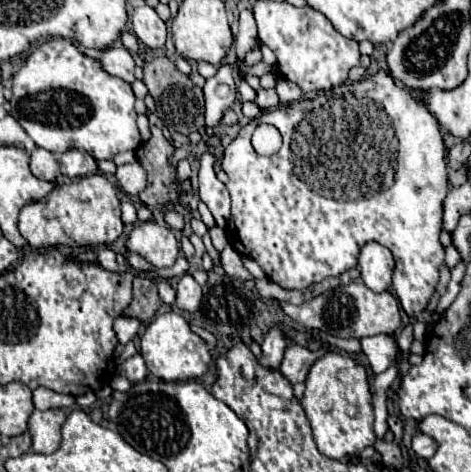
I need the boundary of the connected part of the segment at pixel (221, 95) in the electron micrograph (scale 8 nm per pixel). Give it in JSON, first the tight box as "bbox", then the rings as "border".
{"bbox":[203,60,260,128],"border":[[[239,60],[237,64],[221,64],[219,72],[209,78],[203,86],[203,92],[205,92],[205,122],[209,128],[217,128],[223,114],[231,108],[231,104],[235,102],[237,98],[237,84],[235,84],[235,72],[239,72],[239,76],[243,80],[247,80],[248,84],[258,90],[260,86],[260,80],[257,76],[251,76],[251,74],[245,74],[241,72],[239,68]]]}

